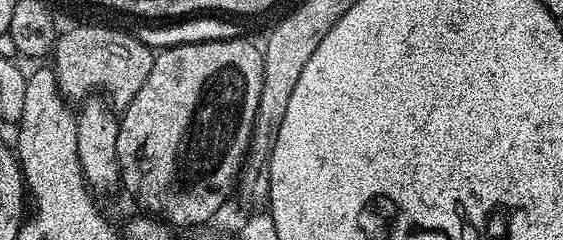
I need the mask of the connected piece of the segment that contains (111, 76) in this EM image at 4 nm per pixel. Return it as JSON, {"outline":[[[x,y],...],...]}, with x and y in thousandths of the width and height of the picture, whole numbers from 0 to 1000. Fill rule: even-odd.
{"outline":[[[153,100],[147,117],[124,117],[105,146],[96,175],[92,279],[112,400],[146,408],[169,350],[192,404],[204,454],[222,458],[249,392],[249,358],[256,358],[263,308],[270,292],[275,221],[242,163],[229,129],[215,133],[210,117],[172,117],[167,100]]]}

